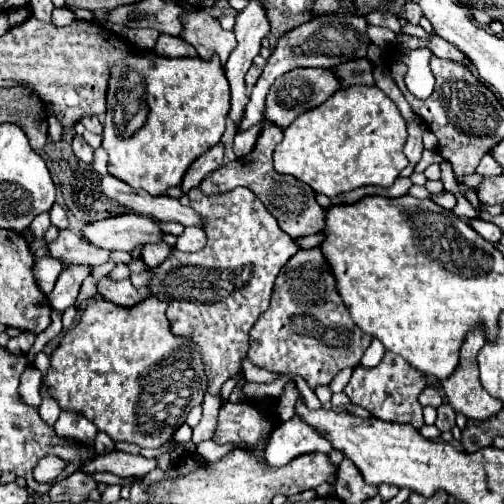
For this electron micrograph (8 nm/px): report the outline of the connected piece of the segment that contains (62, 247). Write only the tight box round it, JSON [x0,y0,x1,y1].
[49,230,111,266]

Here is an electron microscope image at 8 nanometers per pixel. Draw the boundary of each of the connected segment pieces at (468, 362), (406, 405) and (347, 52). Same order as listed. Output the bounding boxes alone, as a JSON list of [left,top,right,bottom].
[[441,330,503,420],[345,352,431,430],[237,14,371,132]]

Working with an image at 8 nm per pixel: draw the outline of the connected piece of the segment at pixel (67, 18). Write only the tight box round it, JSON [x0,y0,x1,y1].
[52,8,75,27]

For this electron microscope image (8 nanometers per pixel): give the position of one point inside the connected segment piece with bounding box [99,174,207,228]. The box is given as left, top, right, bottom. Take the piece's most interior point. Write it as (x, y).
(163, 208)

